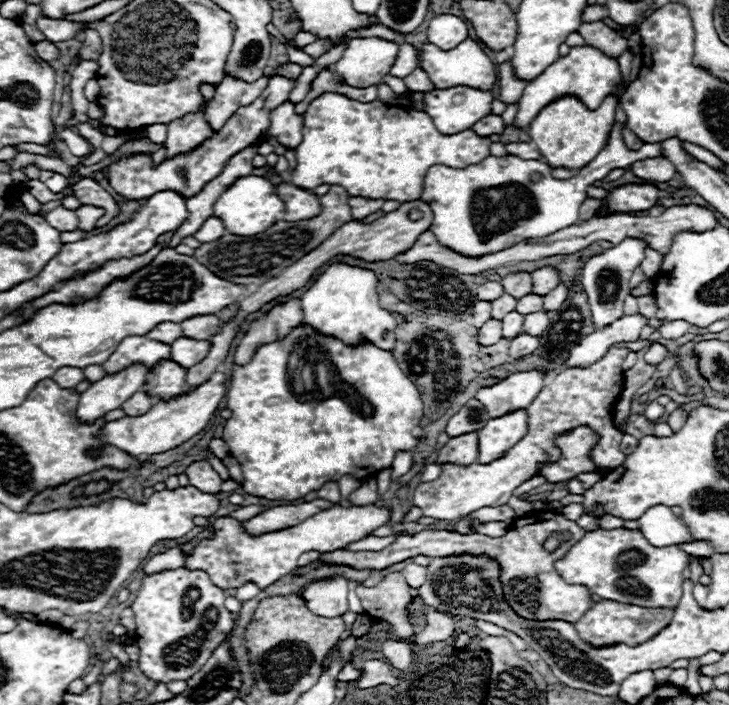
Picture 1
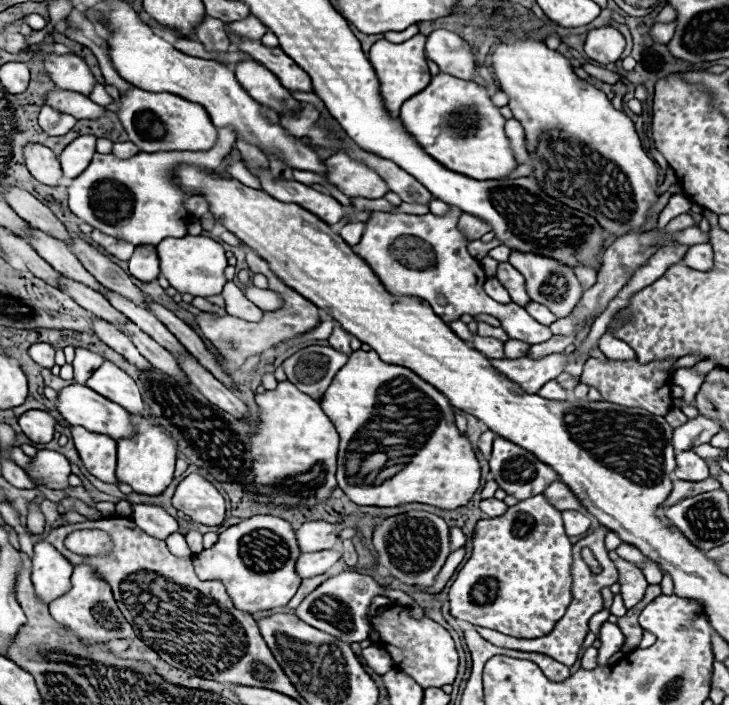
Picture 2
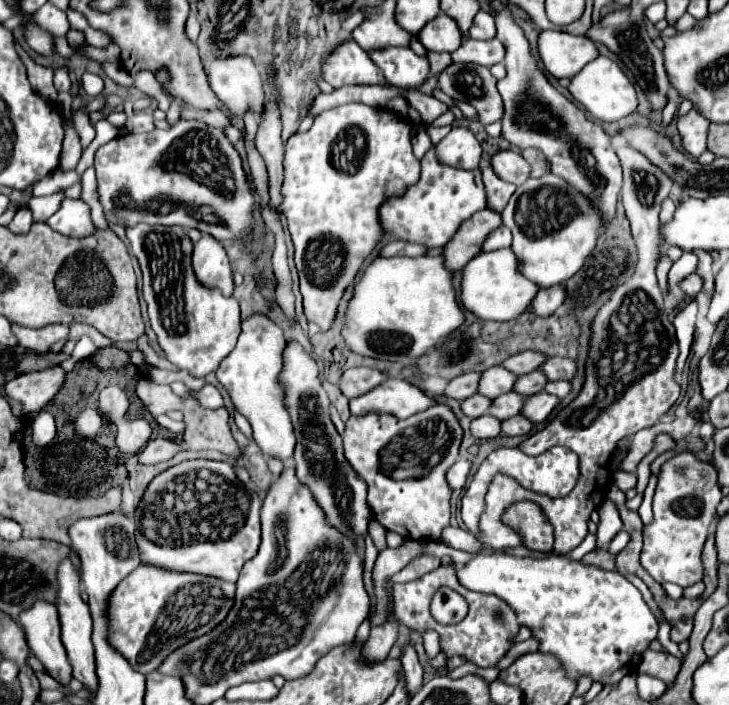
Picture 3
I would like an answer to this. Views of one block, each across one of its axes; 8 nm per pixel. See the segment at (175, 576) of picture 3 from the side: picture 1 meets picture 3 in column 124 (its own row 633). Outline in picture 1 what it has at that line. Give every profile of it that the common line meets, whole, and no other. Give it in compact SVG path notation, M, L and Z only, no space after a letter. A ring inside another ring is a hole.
M600 600L592 604L592 608L574 624L574 628L578 636L594 648L614 646L614 644L638 646L654 638L660 630L664 630L672 622L672 614L674 610L660 610L660 608L652 610L652 608L642 608L634 604L622 604L616 600Z

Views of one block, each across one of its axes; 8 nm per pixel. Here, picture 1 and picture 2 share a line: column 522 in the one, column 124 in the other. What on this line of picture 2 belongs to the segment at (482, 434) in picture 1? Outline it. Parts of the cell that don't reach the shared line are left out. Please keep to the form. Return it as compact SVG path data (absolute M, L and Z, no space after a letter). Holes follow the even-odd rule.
M70 384L70 386L62 388L60 394L58 394L58 400L56 400L56 406L54 406L54 408L56 408L56 412L58 412L68 424L72 424L72 426L84 426L84 428L90 430L90 432L108 434L108 436L112 436L114 440L118 440L118 438L128 438L128 436L132 434L132 422L130 422L128 412L126 412L122 406L118 406L118 404L102 398L102 396L96 394L94 390L88 390L88 386Z

